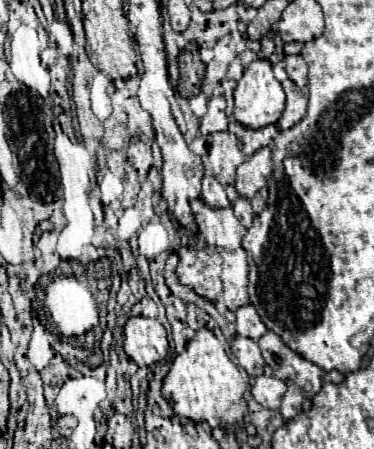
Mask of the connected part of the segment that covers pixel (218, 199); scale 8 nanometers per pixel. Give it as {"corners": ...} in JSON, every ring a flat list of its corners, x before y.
{"corners":[[210,176,202,178,200,198,206,206,212,206,212,208,228,208,230,206,230,202,226,198,226,192,224,192,224,186,218,180,210,178]]}

